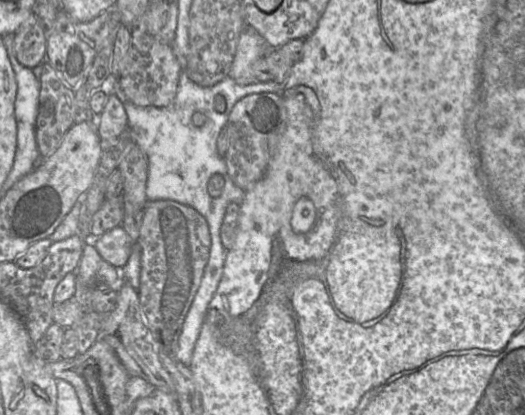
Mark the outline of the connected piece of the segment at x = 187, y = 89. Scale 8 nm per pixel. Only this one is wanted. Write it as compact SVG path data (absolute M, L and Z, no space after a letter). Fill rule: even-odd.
M174 41L171 46L180 64L181 73L175 99L169 106L143 107L133 104L121 88L119 78L113 82L112 93L117 95L125 107L133 142L142 149L148 159L147 200L173 200L193 207L206 219L209 226L211 235L209 260L178 340L177 358L183 364L190 366L209 303L223 276L226 249L222 244L220 230L225 211L232 202L241 204L245 196L245 191L235 185L230 178L225 160L217 152L217 138L237 101L250 94L261 92L282 95L283 85L275 81L255 81L247 85L240 85L227 76L213 86L199 86L186 74L186 57L180 52ZM216 95L222 95L226 100L226 109L223 112L217 112L214 108ZM195 112L201 112L206 116L206 121L201 127L196 127L192 123L192 116Z

